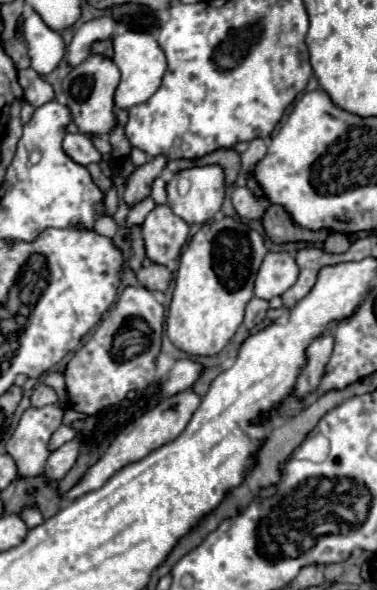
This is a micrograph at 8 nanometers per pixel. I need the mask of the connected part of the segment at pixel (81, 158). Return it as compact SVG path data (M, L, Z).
M68 133L64 137L64 151L72 161L76 161L78 165L84 165L84 167L90 163L98 163L102 159L102 155L92 145L90 137L84 133L76 133L76 135Z

